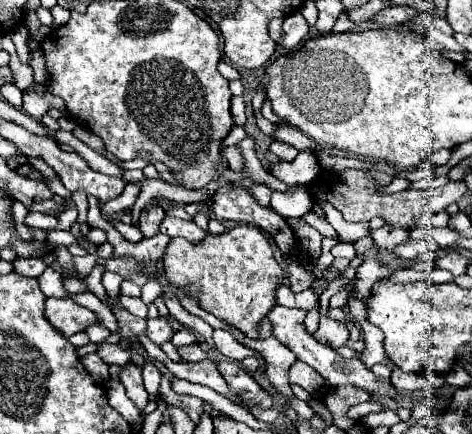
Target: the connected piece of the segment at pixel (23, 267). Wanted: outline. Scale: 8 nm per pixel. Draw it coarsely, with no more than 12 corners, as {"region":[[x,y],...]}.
{"region":[[42,257],[14,259],[14,271],[40,277],[48,265]]}

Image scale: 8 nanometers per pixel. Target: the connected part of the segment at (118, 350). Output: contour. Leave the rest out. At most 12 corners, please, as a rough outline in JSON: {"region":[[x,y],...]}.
{"region":[[102,343],[98,355],[108,365],[128,365],[130,351]]}

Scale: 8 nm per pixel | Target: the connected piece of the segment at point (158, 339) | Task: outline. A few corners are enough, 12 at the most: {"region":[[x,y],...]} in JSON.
{"region":[[148,317],[146,335],[156,345],[172,339],[166,317]]}

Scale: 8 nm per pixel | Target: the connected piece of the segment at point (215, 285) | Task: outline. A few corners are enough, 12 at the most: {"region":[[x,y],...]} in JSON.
{"region":[[254,225],[174,237],[171,283],[250,339],[284,271]]}

